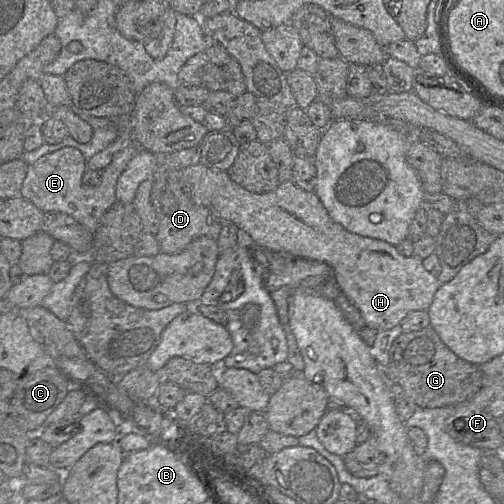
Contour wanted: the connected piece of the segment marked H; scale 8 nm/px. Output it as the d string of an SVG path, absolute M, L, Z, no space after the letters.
M202 163L180 170L160 170L159 164L156 178L177 178L195 204L209 208L223 221L236 224L242 232L242 241L251 241L251 246L263 248L272 257L327 263L333 269L342 293L356 306L367 326L376 331L399 325L410 312L427 311L441 285L438 278L423 267L423 260L414 255L404 257L395 246L383 240L349 232L330 217L315 192L301 189L291 180L280 183L272 191L257 194L234 182L228 172L209 168Z

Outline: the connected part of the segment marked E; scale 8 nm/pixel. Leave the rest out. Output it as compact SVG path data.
M134 142L118 152L111 163L102 170L102 180L95 187L87 187L82 178L86 171L87 160L74 147L65 147L46 154L28 166L27 174L20 190L20 196L32 202L44 213L59 212L72 216L89 232L95 233L103 215L116 202L116 185L128 163L138 152Z

